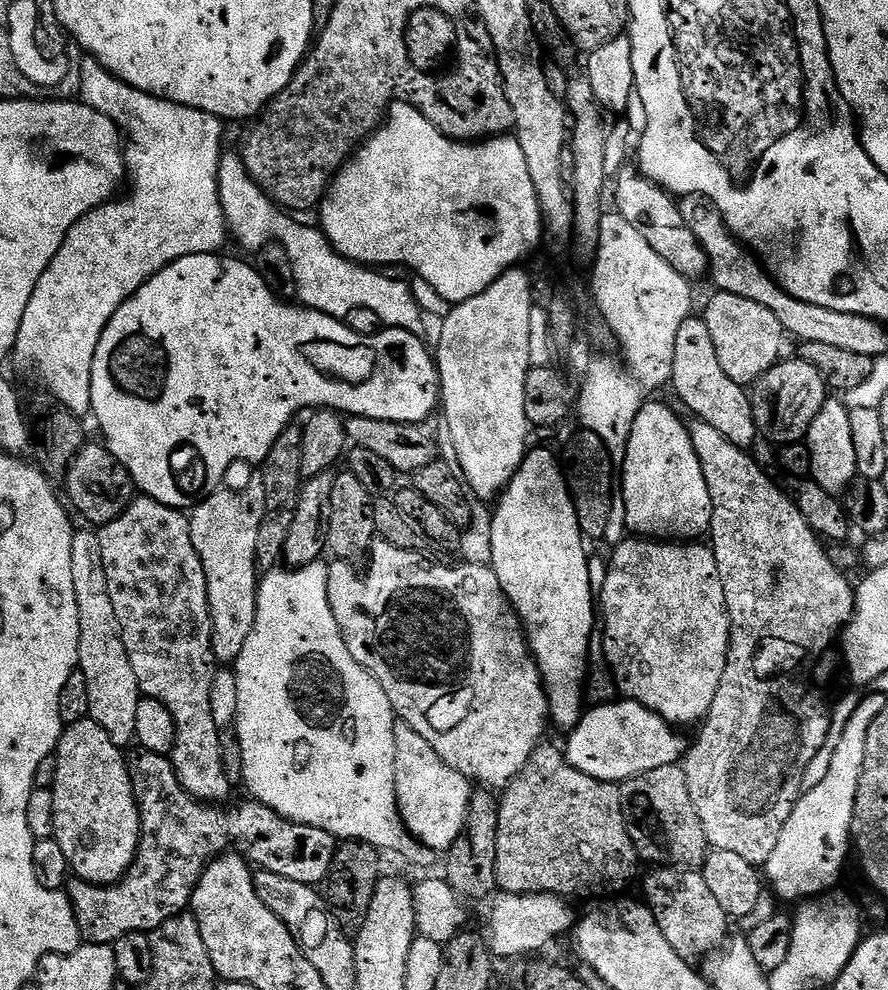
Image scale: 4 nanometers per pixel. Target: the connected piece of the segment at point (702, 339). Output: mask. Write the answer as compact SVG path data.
M689 318L678 326L678 338L674 338L674 362L670 388L680 395L680 400L693 413L695 419L706 422L718 430L734 446L748 450L758 440L752 398L745 385L726 378L722 366L718 363L718 354L714 354L714 342L710 342L710 330L702 318Z

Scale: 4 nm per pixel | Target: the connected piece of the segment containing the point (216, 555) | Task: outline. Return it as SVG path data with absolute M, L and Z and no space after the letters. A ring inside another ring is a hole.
M254 482L249 488L240 488L237 492L224 491L216 490L208 494L212 496L206 497L193 512L190 512L190 523L194 550L198 550L198 558L206 574L208 605L212 615L212 652L221 665L232 666L242 654L242 646L246 646L246 638L250 638L250 630L254 630L258 591L255 547L258 543L259 524L262 522L267 500L266 490L260 482Z

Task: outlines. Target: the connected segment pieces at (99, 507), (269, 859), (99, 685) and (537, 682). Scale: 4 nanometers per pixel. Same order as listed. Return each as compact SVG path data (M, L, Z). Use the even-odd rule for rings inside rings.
M85 443L84 449L77 454L68 468L66 477L71 507L81 512L92 526L103 526L114 522L137 499L138 489L132 475L122 467L103 443Z
M137 747L135 751L129 751L126 759L130 782L136 795L136 805L140 811L140 845L130 870L117 884L91 884L85 880L69 879L66 891L76 915L81 941L113 945L118 938L122 938L122 934L151 934L158 926L162 926L162 922L183 913L191 905L200 875L211 860L227 853L231 844L249 865L257 869L273 872L282 878L294 878L294 882L313 886L323 885L327 881L328 874L332 871L332 862L336 858L337 837L331 836L321 828L286 820L274 810L251 798L245 799L245 804L232 809L224 808L228 806L209 806L194 799L184 789L182 782L178 782L169 757L159 756L141 747Z
M80 530L72 533L72 553L70 554L70 562L74 570L74 594L78 598L78 614L80 615L80 662L78 670L86 678L86 690L90 694L90 706L88 707L88 714L91 719L98 722L98 726L102 726L102 730L106 730L106 734L110 734L110 738L115 744L121 746L130 745L136 739L136 731L134 730L134 721L138 715L138 702L142 699L142 693L138 686L138 678L134 678L134 666L130 666L130 658L126 654L126 646L122 642L122 634L120 633L120 619L114 610L114 602L110 602L110 586L106 582L106 566L102 566L102 542L99 535L95 531L80 532Z
M380 538L373 543L370 559L367 561L368 580L363 580L347 560L333 559L328 564L330 610L338 622L346 646L354 662L361 664L378 682L378 686L386 690L386 698L390 698L390 706L397 717L415 732L422 734L422 738L426 738L426 742L434 746L434 754L438 754L438 758L442 758L446 766L458 770L458 774L462 774L468 781L477 785L489 790L503 790L526 766L526 762L532 757L532 751L540 747L545 739L544 727L549 727L550 724L548 693L545 692L544 682L540 678L540 667L536 664L536 659L533 658L532 650L528 646L524 626L516 615L515 608L509 605L508 596L502 590L494 570L487 563L460 564L457 568L447 568L446 565L435 564L434 561L427 560L416 552L407 552L406 549L391 544L392 542L391 539Z

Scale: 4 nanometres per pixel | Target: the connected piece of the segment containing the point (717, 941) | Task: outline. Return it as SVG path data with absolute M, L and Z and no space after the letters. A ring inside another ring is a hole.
M656 866L651 869L652 872L644 880L644 892L648 909L654 914L658 930L662 930L662 938L666 938L666 942L670 942L670 946L674 946L674 950L678 955L689 962L696 962L696 959L707 958L713 952L724 947L729 939L728 924L730 918L726 914L726 910L722 910L722 905L718 903L718 898L714 898L710 886L706 886L706 878L703 871L685 870L675 866Z

